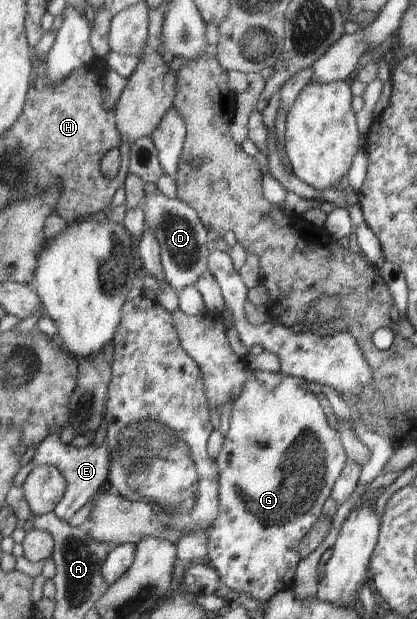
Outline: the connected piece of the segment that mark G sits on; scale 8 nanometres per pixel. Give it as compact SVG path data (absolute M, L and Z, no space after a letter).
M251 370L247 376L243 390L234 400L230 413L229 426L224 430L224 443L215 459L218 466L218 499L219 514L208 531L208 549L206 562L218 573L220 580L231 588L236 596L243 592L255 598L257 602L267 602L276 592L292 586L297 566L301 560L299 556L300 542L303 536L311 530L311 526L321 518L322 506L330 498L330 494L337 478L345 465L349 462L339 433L327 420L324 403L311 391L309 383L305 379L290 377L283 372L269 372L263 370Z

